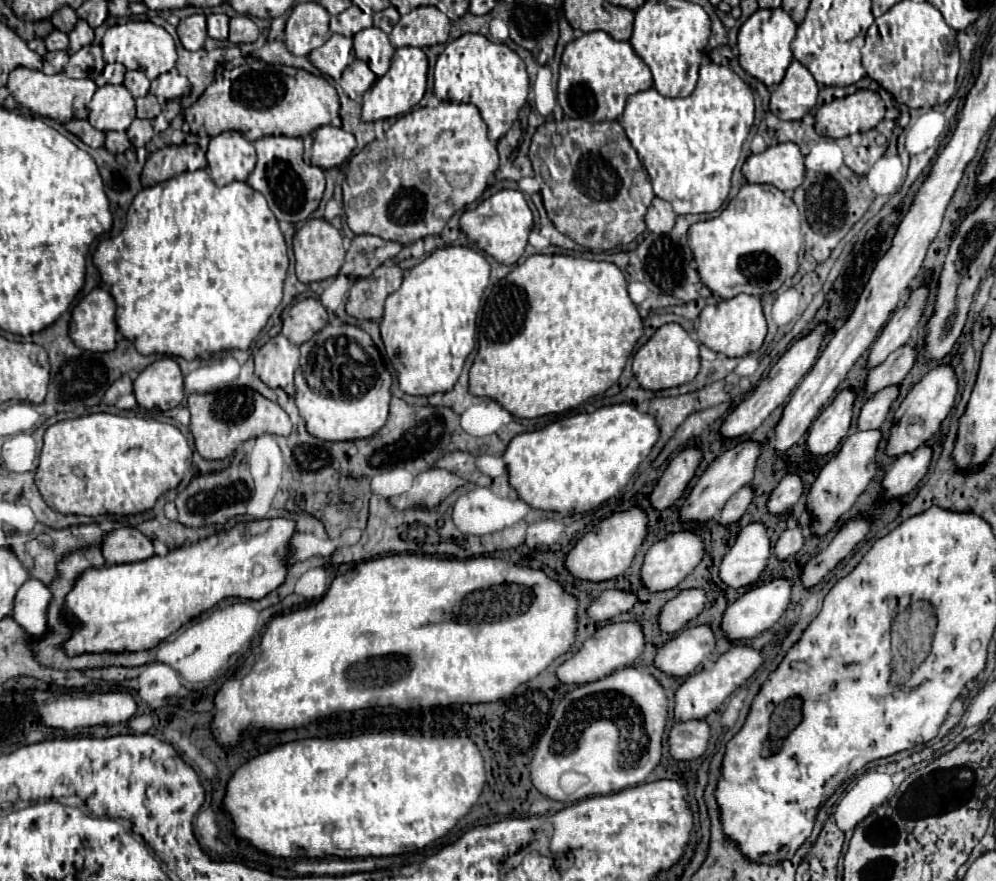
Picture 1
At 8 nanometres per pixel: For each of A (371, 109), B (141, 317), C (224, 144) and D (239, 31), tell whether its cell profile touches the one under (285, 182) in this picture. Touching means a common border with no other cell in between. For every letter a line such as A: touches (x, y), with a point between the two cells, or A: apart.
A: apart
B: touches (266, 201)
C: touches (255, 160)
D: apart

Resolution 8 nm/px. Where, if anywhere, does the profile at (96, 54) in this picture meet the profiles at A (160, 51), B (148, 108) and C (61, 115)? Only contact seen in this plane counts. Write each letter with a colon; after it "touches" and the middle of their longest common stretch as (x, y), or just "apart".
A: touches (102, 53)
B: apart
C: touches (77, 78)

